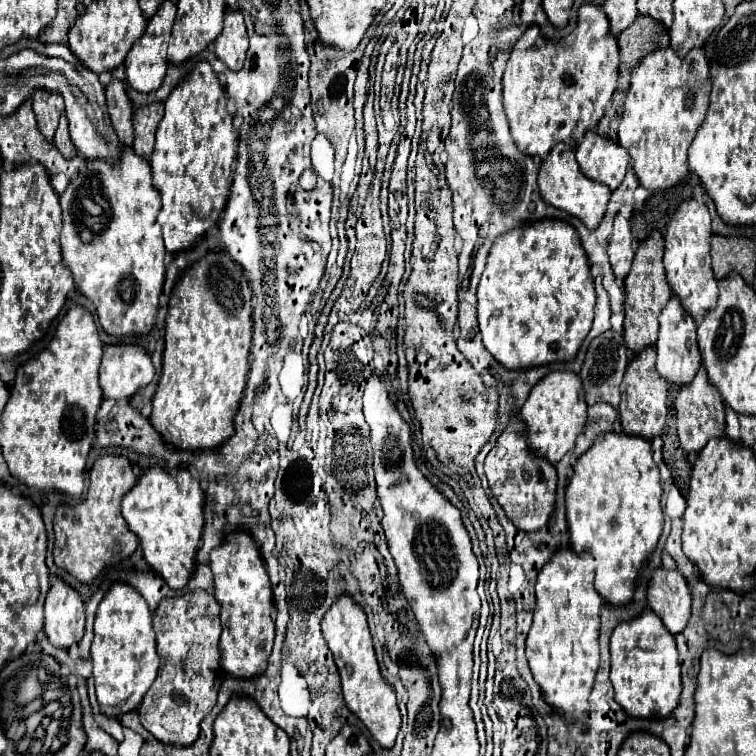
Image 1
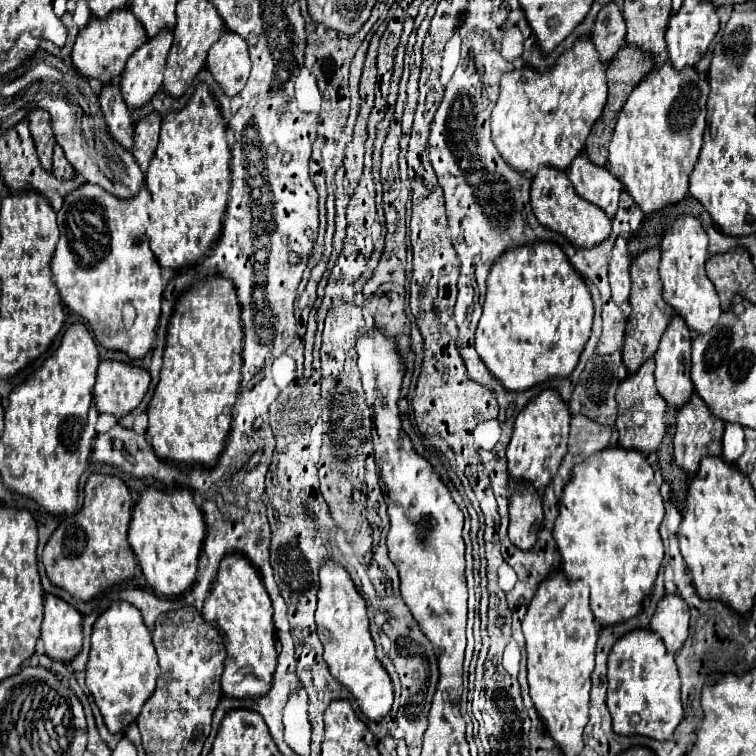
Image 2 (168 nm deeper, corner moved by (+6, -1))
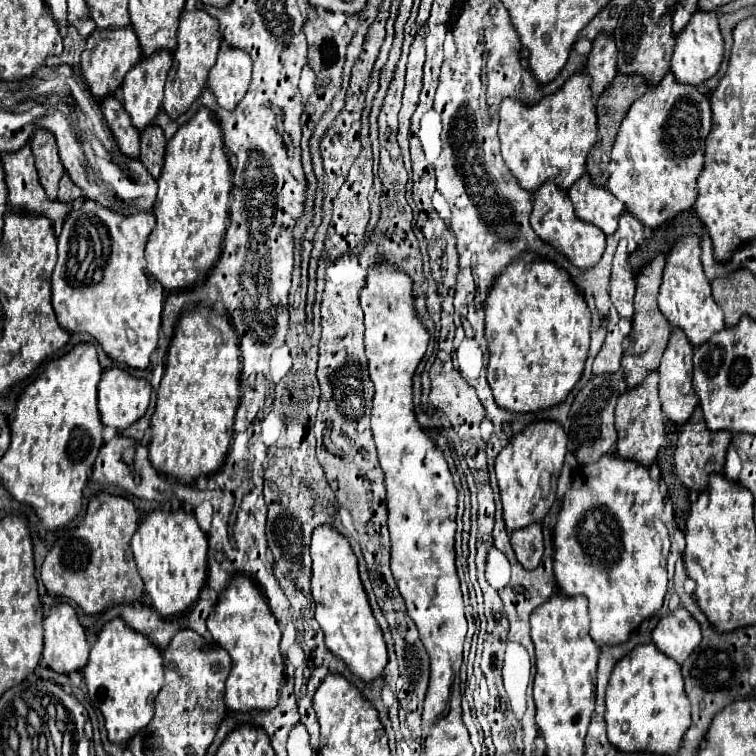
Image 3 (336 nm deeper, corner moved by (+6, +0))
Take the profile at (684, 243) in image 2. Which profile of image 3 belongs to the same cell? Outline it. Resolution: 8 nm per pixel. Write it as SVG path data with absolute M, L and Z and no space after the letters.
M684 236L668 254L664 278L658 294L660 312L666 316L672 328L680 328L692 346L706 344L716 332L724 328L722 308L714 302L710 292L710 282L704 276L700 262L700 242L696 236Z

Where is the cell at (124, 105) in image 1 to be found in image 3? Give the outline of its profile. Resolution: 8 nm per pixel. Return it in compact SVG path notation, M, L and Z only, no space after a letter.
M110 94L100 102L100 108L120 150L130 158L138 158L140 156L140 132L132 126L130 116L126 114L122 102Z

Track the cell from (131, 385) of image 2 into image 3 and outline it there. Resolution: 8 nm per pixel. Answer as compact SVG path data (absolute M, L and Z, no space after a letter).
M120 368L102 374L98 386L98 412L104 426L124 430L138 422L150 404L152 386Z

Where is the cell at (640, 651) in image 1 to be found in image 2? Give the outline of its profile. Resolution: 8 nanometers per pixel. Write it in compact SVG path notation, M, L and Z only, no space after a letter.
M634 629L620 637L608 657L608 709L614 719L614 731L620 735L646 735L658 741L672 737L674 729L682 721L680 703L680 677L674 663L674 655L662 645L662 639L650 629Z

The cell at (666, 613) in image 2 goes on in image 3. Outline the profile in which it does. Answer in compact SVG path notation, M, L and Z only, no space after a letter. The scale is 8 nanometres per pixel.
M678 606L670 616L662 618L652 630L652 642L660 652L682 664L692 650L700 644L700 626L694 622L690 612Z

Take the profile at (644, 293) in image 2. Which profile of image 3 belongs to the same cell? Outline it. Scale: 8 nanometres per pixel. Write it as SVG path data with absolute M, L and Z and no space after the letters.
M656 256L654 262L650 262L636 278L636 296L634 296L634 318L632 318L632 332L628 336L628 348L622 356L622 370L628 388L636 388L652 370L658 370L662 352L666 350L668 338L672 334L672 326L666 322L662 312L658 310L656 296L662 282L664 272L664 256Z

